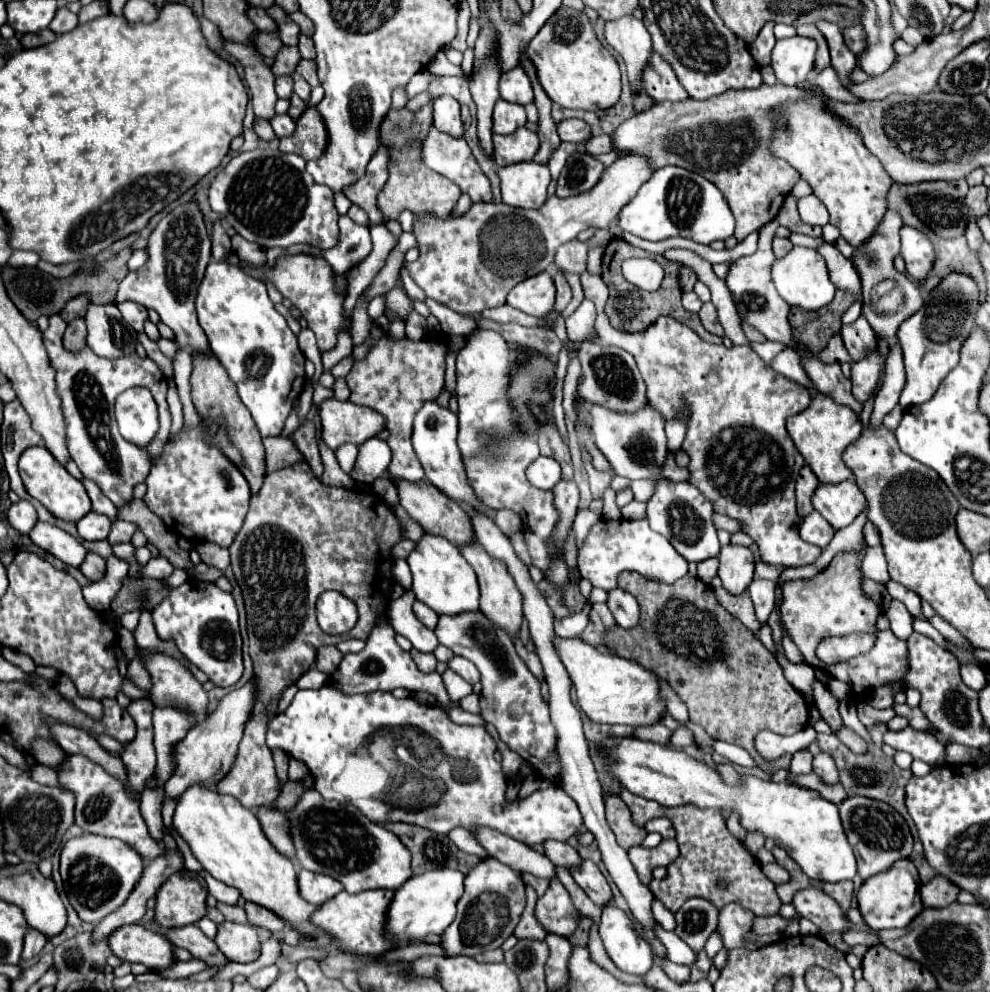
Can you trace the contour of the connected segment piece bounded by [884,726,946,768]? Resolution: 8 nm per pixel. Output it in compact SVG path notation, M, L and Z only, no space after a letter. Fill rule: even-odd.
M906 726L900 732L888 730L884 734L884 744L892 746L894 750L908 752L916 760L922 760L932 768L946 764L946 746L940 740L936 740L932 734L918 732L912 726Z

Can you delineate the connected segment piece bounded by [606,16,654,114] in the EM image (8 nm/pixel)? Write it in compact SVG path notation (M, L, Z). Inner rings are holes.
M626 16L614 22L606 22L608 44L624 58L634 96L634 114L652 108L654 100L644 88L644 68L650 64L652 40L646 26L634 16Z

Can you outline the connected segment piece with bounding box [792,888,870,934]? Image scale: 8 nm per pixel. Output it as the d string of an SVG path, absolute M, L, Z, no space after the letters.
M806 888L800 890L792 904L796 906L798 916L808 918L810 922L814 922L820 930L820 934L828 934L828 932L842 932L842 930L870 930L868 926L860 926L860 924L852 924L844 914L842 908L838 906L838 902L830 896L826 896L822 890L818 888Z

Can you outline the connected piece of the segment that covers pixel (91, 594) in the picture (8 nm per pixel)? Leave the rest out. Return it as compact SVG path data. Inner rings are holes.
M110 556L108 560L108 572L100 582L92 582L86 588L82 588L84 600L90 608L94 608L100 614L106 614L110 610L110 602L122 588L122 580L128 574L128 566L120 562L120 558Z

